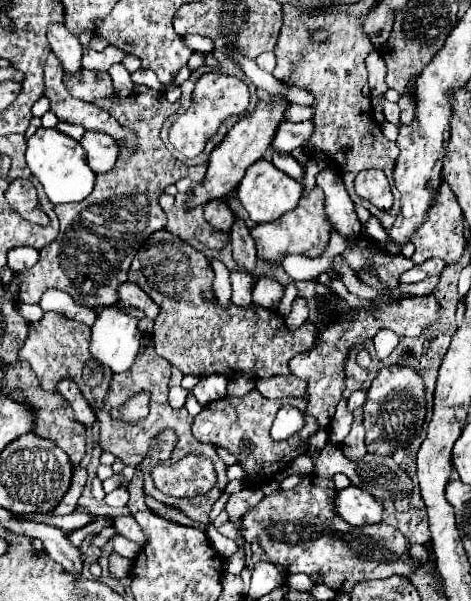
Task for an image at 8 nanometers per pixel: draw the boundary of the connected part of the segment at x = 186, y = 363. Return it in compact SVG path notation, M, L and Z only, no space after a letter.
M158 230L154 232L146 244L136 252L132 266L128 270L128 280L138 284L160 308L156 320L154 320L154 350L158 356L166 358L172 366L176 366L184 374L196 374L196 376L210 376L210 374L224 374L226 378L234 380L240 376L248 378L268 378L276 374L290 374L288 360L304 350L310 350L316 344L316 324L304 322L300 328L290 330L280 314L272 308L264 308L258 304L250 304L248 308L228 304L228 308L222 308L222 304L216 300L206 300L204 292L214 294L212 282L214 272L210 268L208 258L198 252L188 242L180 240L178 236Z

